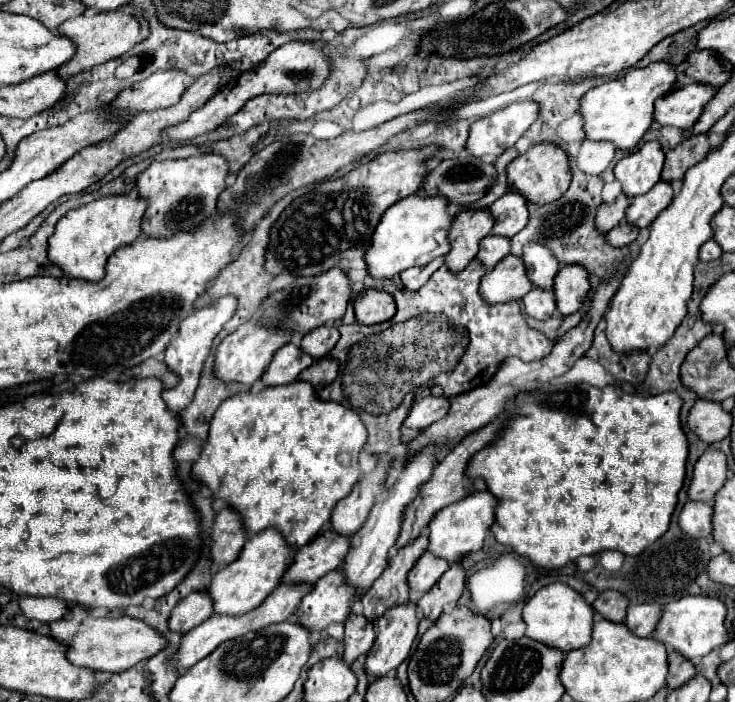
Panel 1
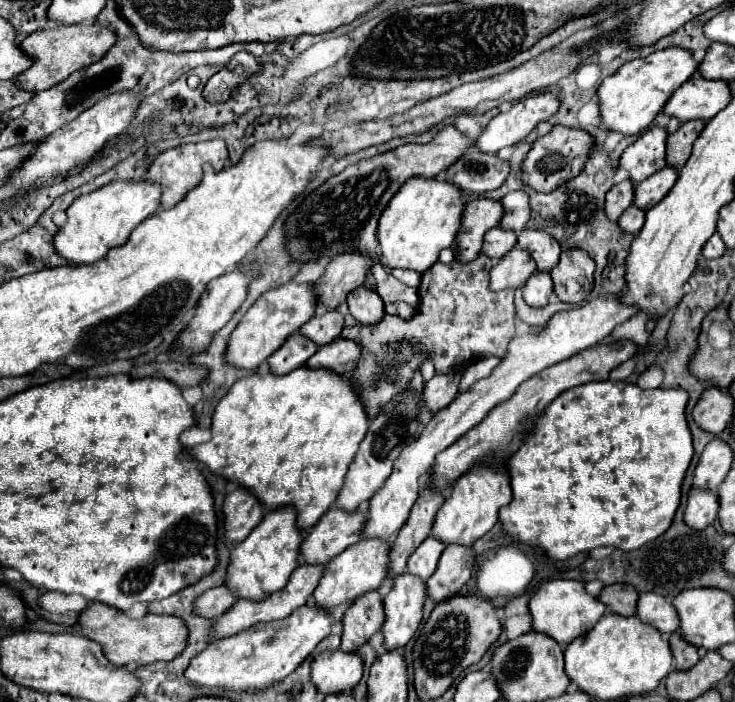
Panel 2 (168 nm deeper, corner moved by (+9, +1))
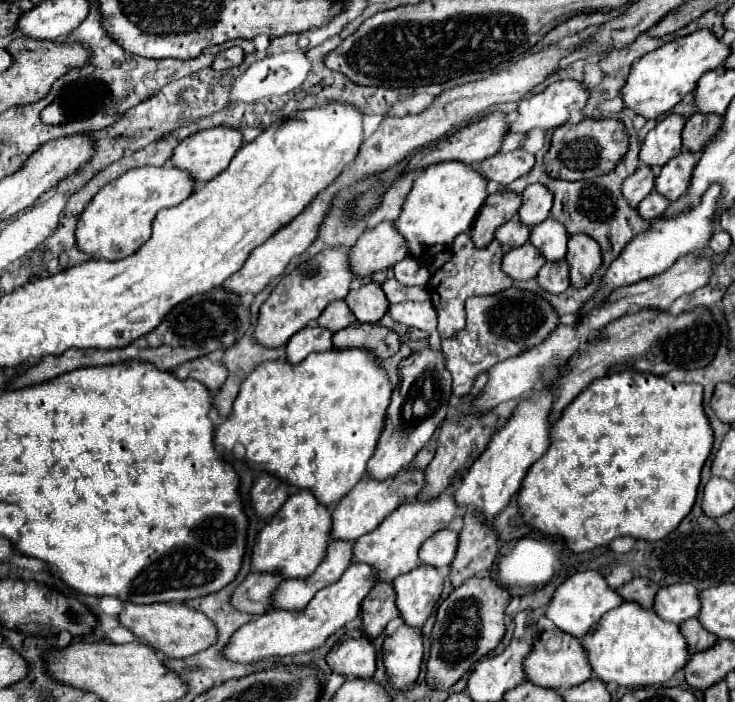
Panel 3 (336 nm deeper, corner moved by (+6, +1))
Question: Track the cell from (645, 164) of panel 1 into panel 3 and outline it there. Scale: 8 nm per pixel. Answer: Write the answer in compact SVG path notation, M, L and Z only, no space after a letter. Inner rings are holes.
M670 113L646 135L640 151L640 161L658 169L666 165L672 157L682 151L682 129L686 119L682 115Z

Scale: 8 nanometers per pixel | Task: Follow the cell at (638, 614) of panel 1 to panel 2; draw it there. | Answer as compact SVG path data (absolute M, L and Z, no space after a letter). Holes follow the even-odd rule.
M639 595L635 615L641 619L641 623L657 627L661 633L673 633L679 625L671 601L661 595Z

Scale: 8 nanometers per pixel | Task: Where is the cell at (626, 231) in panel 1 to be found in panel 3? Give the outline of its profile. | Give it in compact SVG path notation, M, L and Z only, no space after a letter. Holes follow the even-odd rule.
M652 191L640 205L638 205L638 213L644 215L644 219L648 221L654 221L656 217L660 217L666 207L670 205L670 201L666 197L662 197L658 191Z

